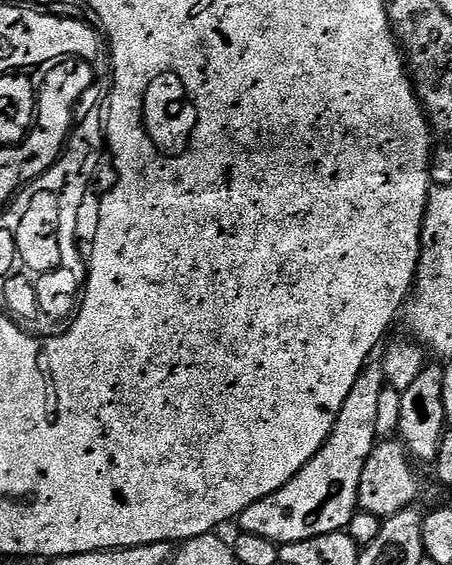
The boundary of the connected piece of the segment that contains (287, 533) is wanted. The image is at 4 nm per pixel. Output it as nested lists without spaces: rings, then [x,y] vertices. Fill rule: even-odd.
[[[368,365],[359,374],[345,405],[333,425],[333,433],[325,445],[277,493],[249,505],[237,520],[244,535],[265,537],[278,543],[300,543],[309,537],[342,531],[351,524],[359,507],[359,486],[365,461],[373,453],[379,431],[379,406],[383,403],[385,380],[382,366]]]

